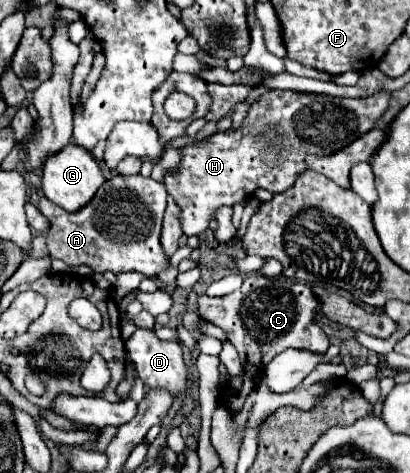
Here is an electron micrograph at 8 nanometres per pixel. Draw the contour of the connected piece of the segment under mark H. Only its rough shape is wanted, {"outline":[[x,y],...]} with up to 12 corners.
{"outline":[[269,90],[165,172],[187,236],[307,154],[369,132],[391,94]]}

